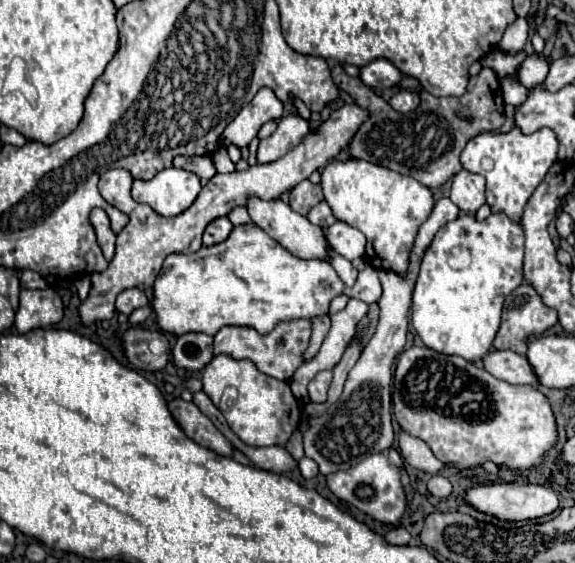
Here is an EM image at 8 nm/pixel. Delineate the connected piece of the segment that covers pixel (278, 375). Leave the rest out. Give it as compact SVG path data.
M292 319L292 321L280 321L274 331L268 335L260 335L252 327L222 327L214 335L214 355L230 355L234 359L252 359L256 367L272 375L274 379L288 381L292 379L294 371L304 363L304 353L308 349L312 335L312 323L308 319Z

